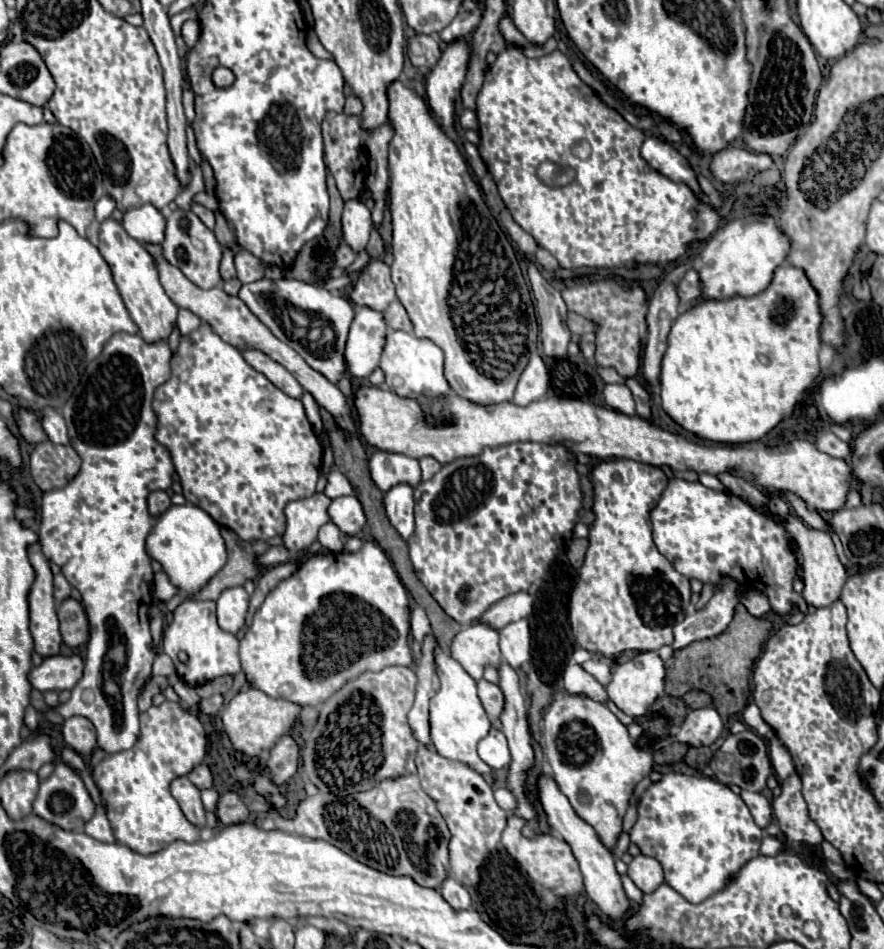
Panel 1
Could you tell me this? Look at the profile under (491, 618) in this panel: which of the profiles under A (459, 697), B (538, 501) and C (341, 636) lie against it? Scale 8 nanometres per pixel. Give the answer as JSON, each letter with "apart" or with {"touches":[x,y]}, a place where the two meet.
{"A":"apart","B":{"touches":[499,600]},"C":"apart"}

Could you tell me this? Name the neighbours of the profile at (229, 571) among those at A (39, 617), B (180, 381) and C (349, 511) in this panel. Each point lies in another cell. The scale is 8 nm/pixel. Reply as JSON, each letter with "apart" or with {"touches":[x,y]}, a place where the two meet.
{"A":"apart","B":{"touches":[241,538]},"C":"apart"}

